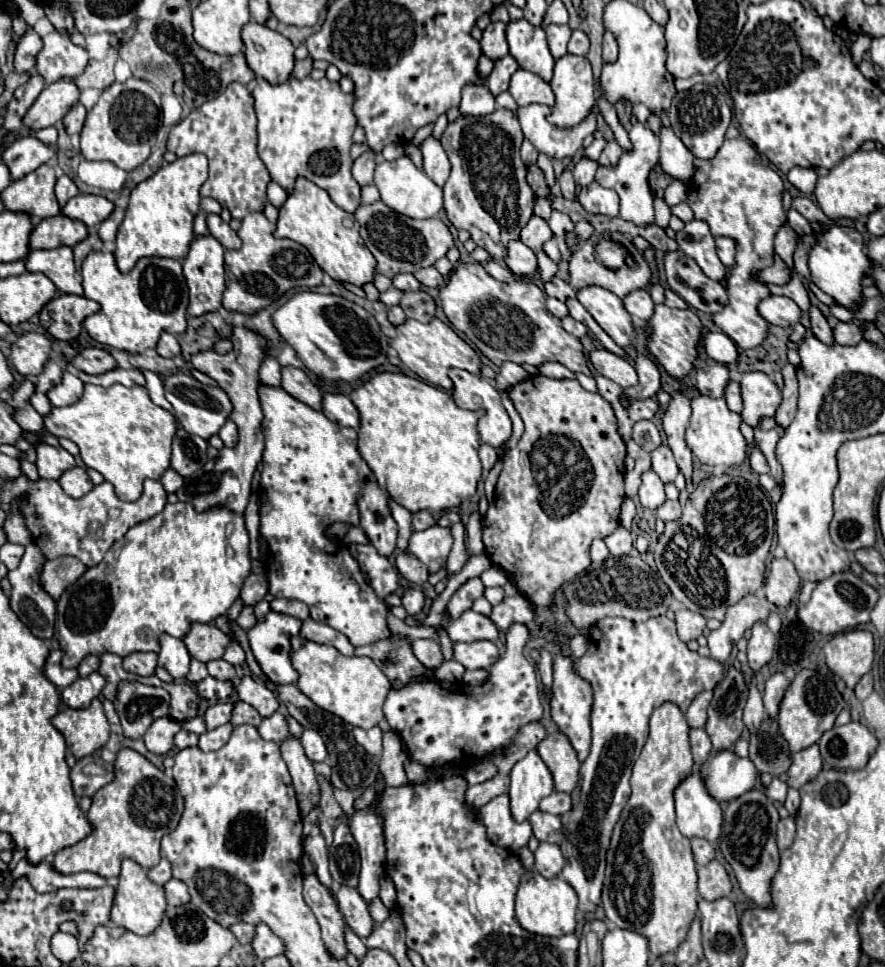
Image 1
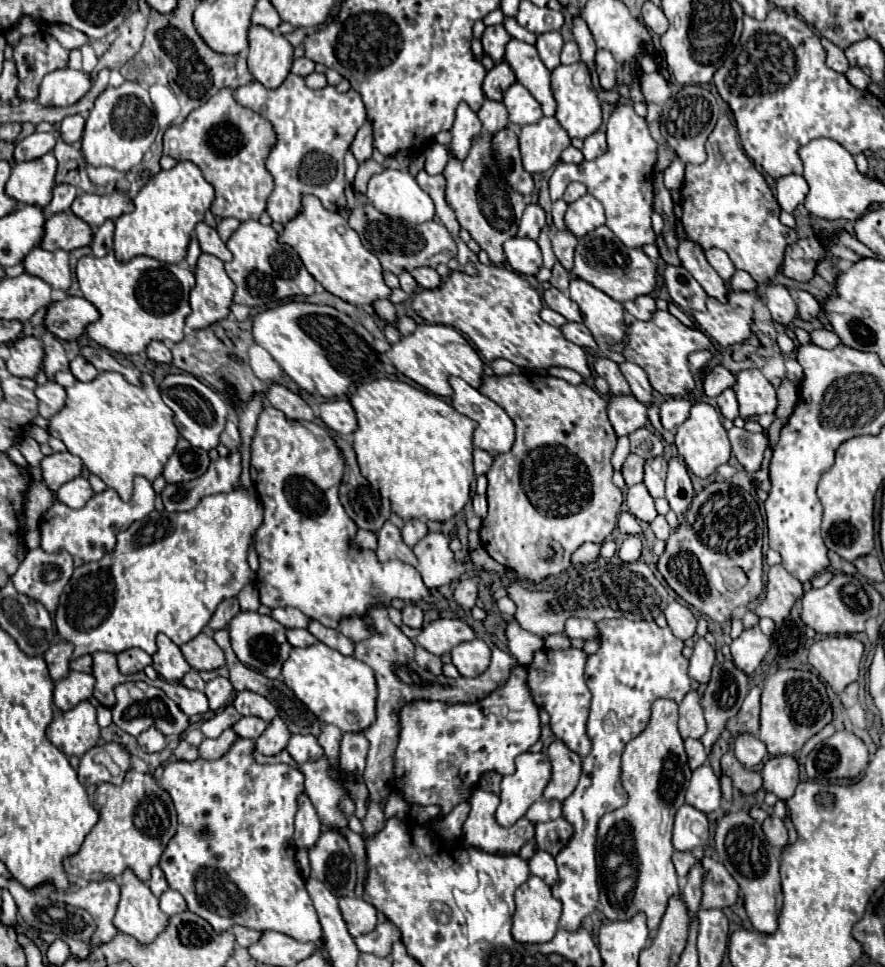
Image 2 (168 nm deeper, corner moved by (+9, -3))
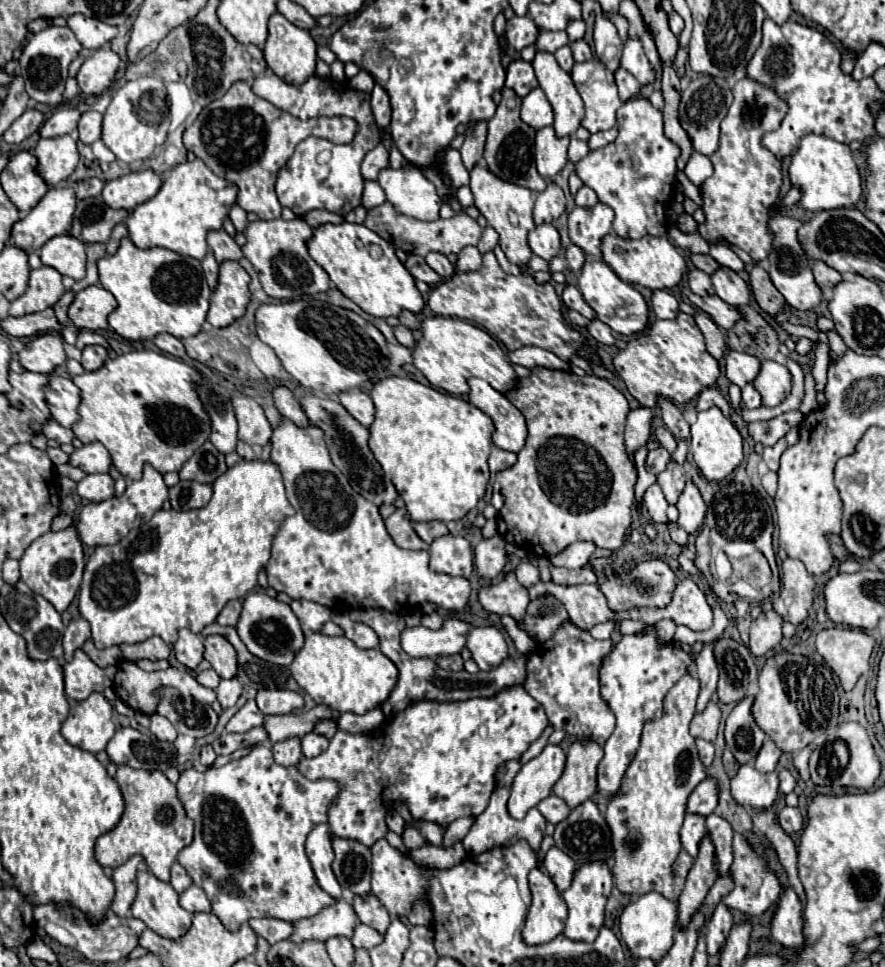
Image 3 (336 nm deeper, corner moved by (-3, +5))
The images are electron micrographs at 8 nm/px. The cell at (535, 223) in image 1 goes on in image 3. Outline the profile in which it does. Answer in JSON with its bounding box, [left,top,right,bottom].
[534,182,566,224]

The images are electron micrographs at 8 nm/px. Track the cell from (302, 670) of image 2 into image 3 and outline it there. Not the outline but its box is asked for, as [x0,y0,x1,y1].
[290,632,398,714]

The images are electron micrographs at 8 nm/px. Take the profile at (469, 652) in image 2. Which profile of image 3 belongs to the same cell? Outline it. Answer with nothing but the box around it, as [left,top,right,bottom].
[466,626,508,670]

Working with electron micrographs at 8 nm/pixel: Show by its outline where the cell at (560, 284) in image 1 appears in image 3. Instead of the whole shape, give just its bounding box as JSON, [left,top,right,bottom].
[562,284,596,320]

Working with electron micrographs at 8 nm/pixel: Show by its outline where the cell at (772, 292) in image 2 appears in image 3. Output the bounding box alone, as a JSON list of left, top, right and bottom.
[768,212,822,312]

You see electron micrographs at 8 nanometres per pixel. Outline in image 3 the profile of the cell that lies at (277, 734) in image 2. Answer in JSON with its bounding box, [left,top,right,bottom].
[272,738,302,766]

